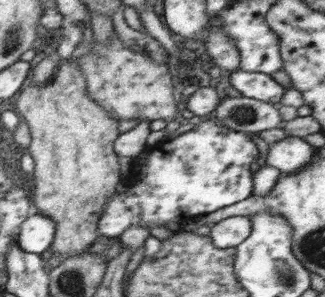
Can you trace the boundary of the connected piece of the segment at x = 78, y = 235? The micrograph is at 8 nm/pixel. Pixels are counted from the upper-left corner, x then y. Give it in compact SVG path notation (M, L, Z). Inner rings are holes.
M50 54L34 67L35 76L31 85L20 92L16 101L16 113L24 117L31 133L31 143L25 151L35 161L35 168L27 178L33 210L50 217L56 223L54 241L50 251L54 257L69 255L76 257L89 250L99 236L98 222L104 212L104 205L116 194L116 187L124 178L120 172L119 156L114 152L114 141L120 133L120 121L105 111L87 94L85 75L76 59L63 60Z

